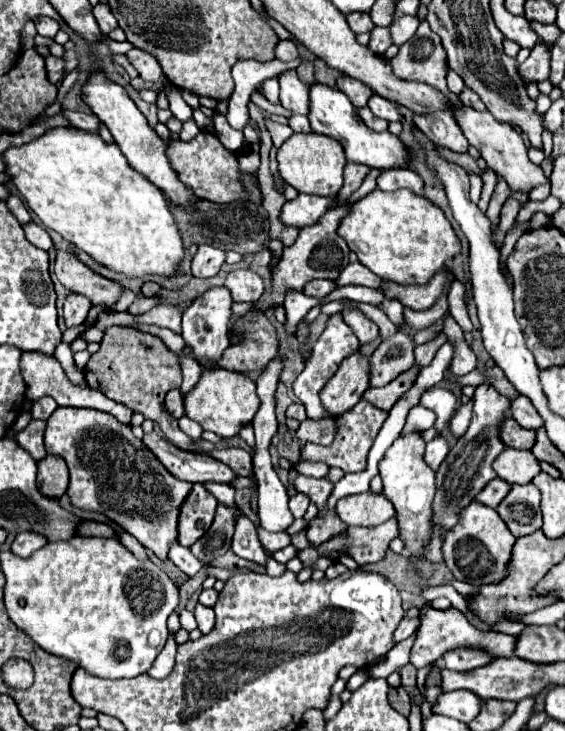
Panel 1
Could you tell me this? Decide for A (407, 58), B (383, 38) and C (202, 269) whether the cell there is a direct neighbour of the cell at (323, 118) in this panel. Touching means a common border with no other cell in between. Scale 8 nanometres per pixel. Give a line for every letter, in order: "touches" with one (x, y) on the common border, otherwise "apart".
A: apart
B: apart
C: apart

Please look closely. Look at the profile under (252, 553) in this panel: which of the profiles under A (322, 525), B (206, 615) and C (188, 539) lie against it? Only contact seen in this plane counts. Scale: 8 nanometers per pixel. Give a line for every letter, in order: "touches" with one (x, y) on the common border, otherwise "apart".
A: apart
B: apart
C: apart

